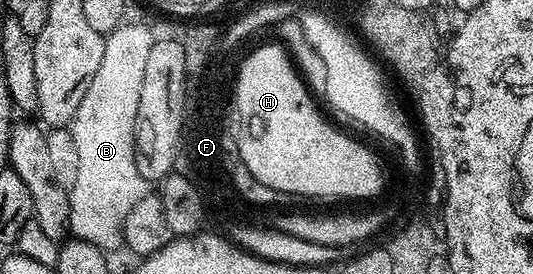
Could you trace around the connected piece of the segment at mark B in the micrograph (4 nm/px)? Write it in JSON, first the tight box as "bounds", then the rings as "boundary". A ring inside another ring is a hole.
{"bounds":[68,24,154,252],"boundary":[[[121,24],[104,40],[102,64],[89,80],[86,96],[72,118],[72,146],[76,149],[76,175],[68,190],[68,203],[72,211],[68,217],[68,229],[73,239],[82,239],[96,245],[103,252],[121,249],[124,246],[124,221],[130,216],[130,208],[150,192],[150,184],[136,167],[136,113],[138,96],[142,96],[142,72],[146,72],[146,56],[154,35],[144,26]]]}

